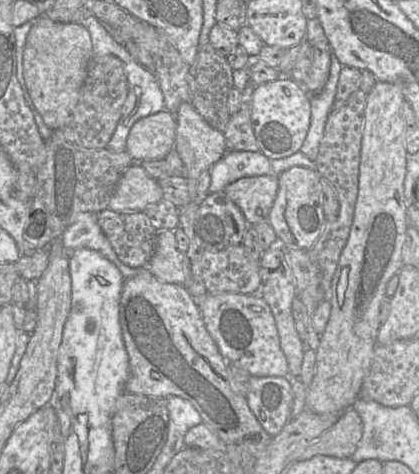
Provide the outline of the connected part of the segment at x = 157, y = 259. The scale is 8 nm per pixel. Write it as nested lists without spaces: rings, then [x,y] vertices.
[[[173,230],[159,231],[156,247],[147,267],[160,281],[185,286],[185,253],[177,248]]]

